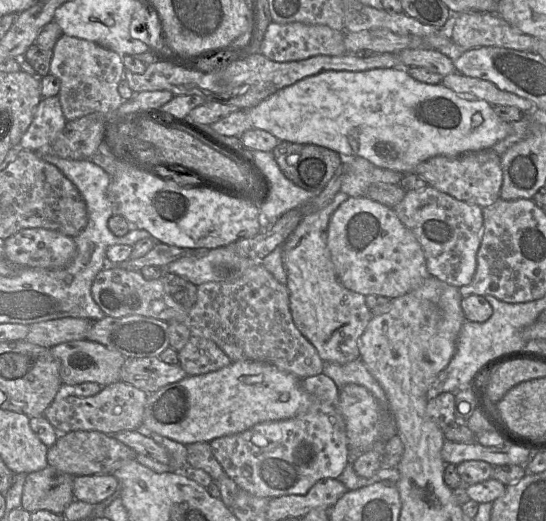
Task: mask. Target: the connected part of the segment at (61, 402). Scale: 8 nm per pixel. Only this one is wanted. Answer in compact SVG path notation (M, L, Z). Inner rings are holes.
M123 381L106 385L93 396L77 397L64 393L56 397L45 409L43 417L59 434L72 431L98 431L113 435L121 431L141 429L148 393Z

